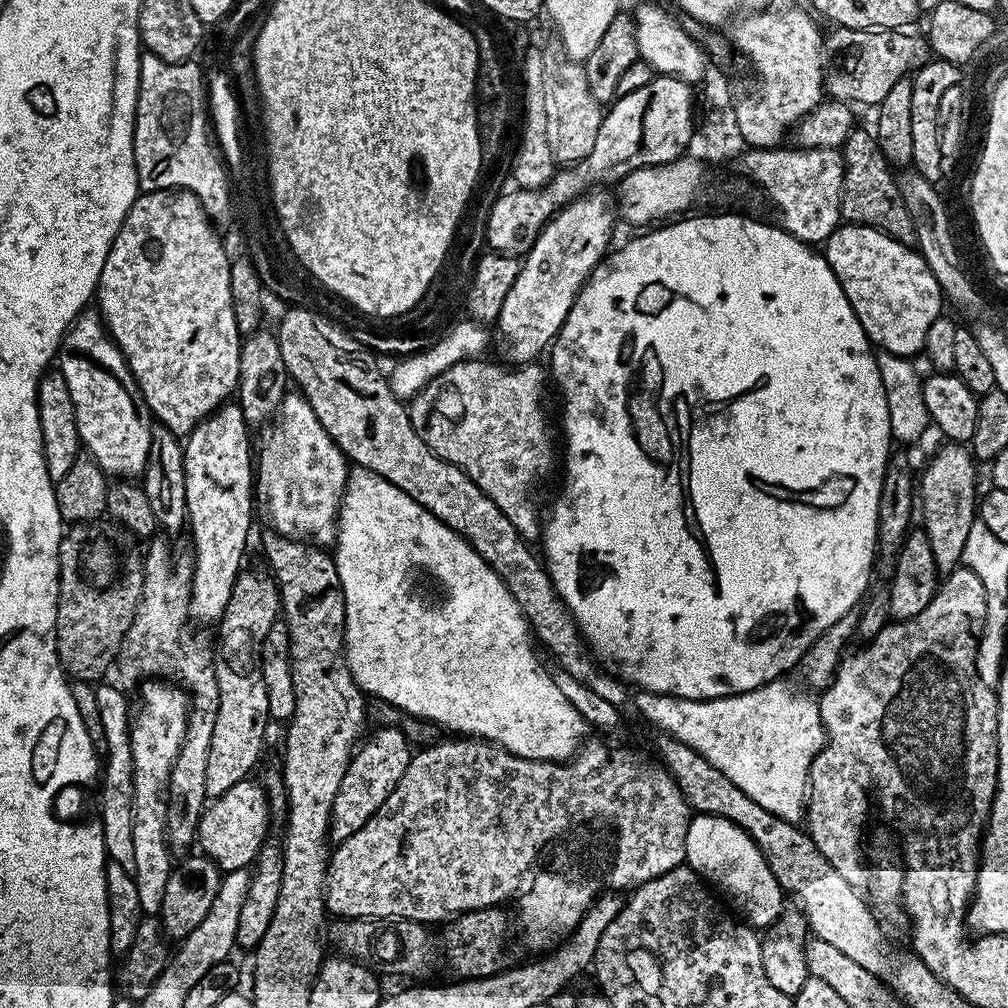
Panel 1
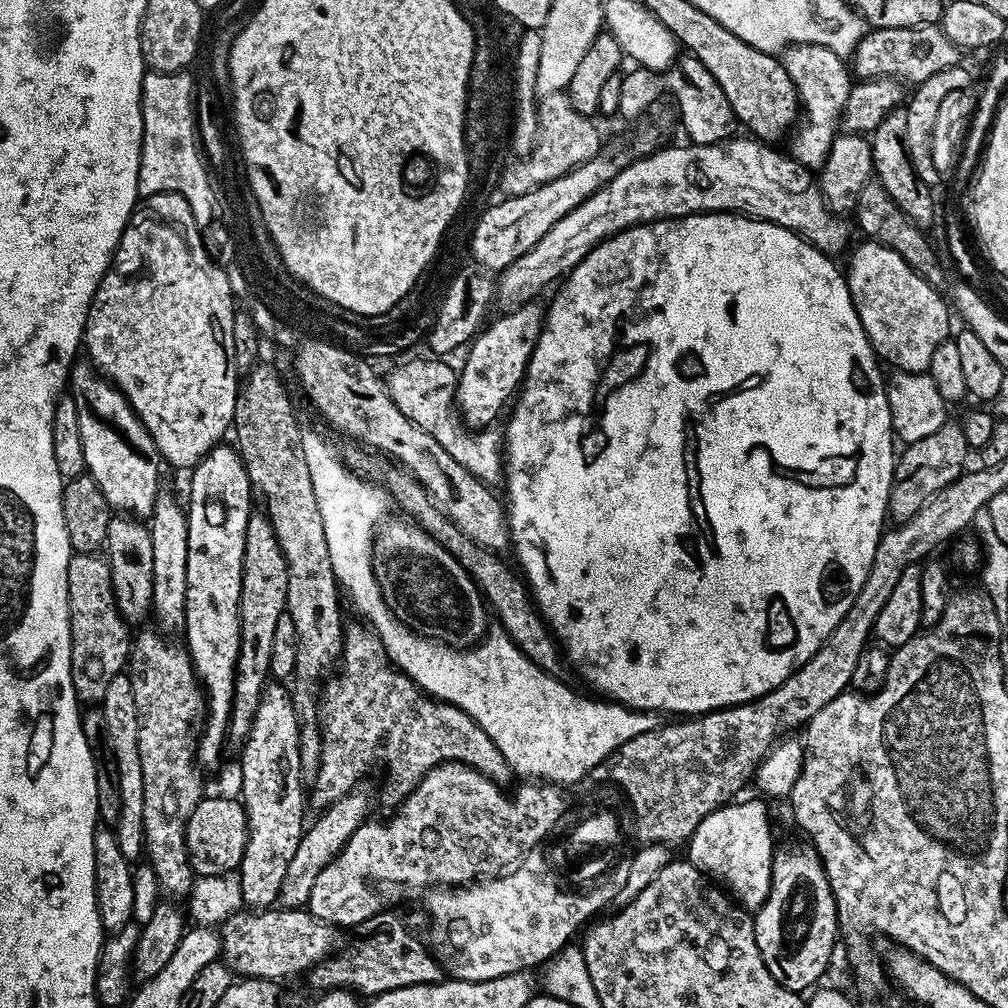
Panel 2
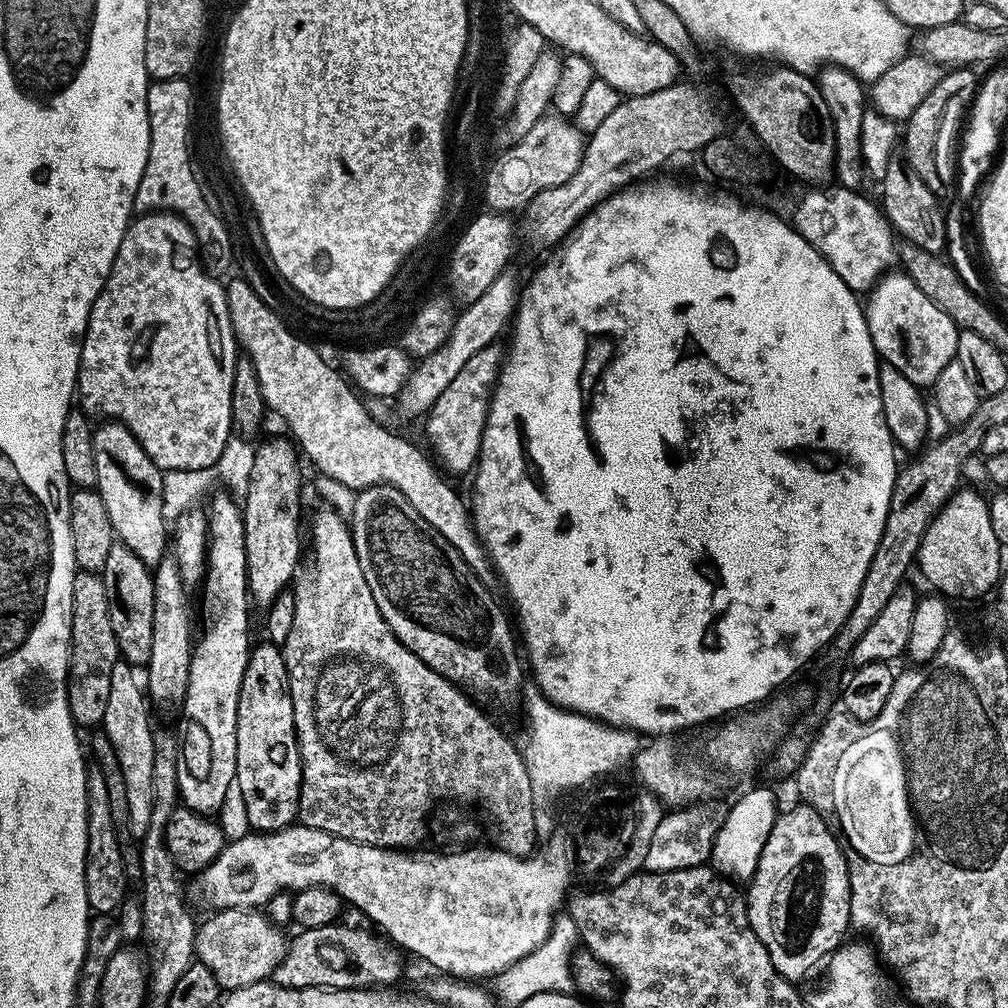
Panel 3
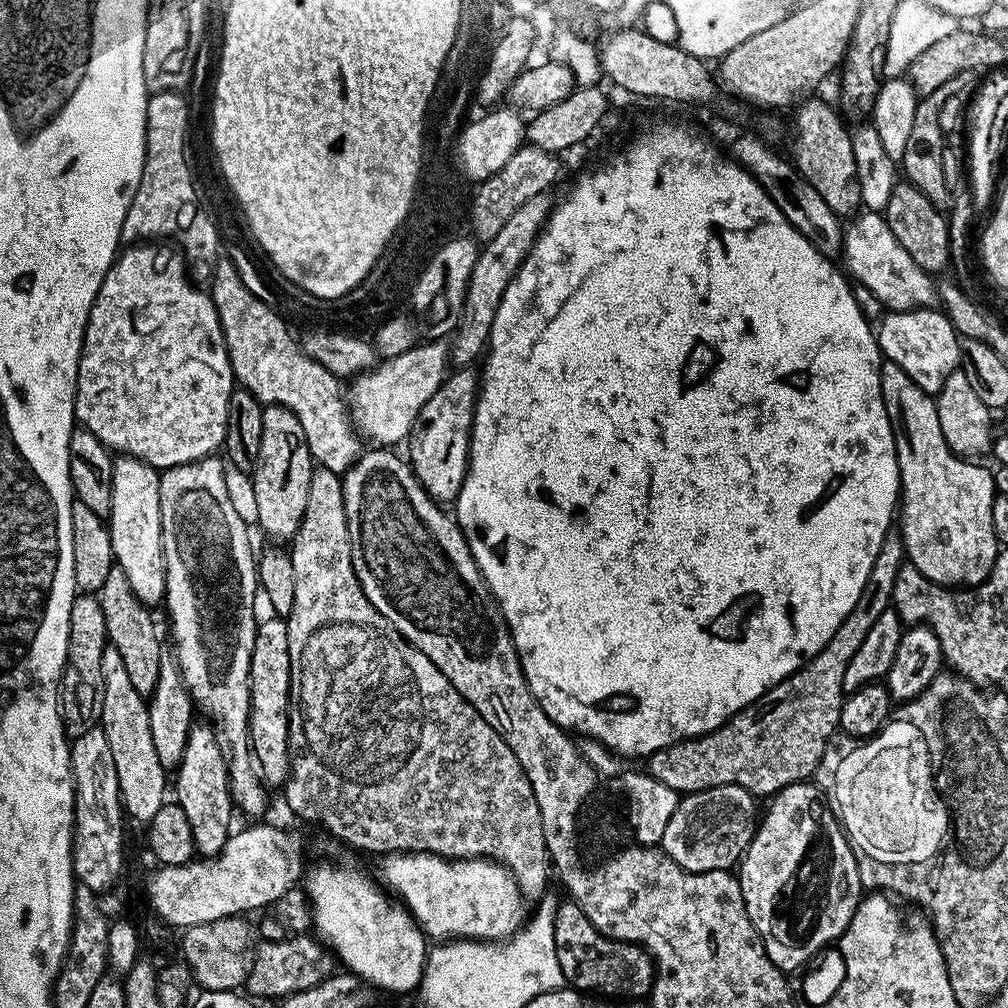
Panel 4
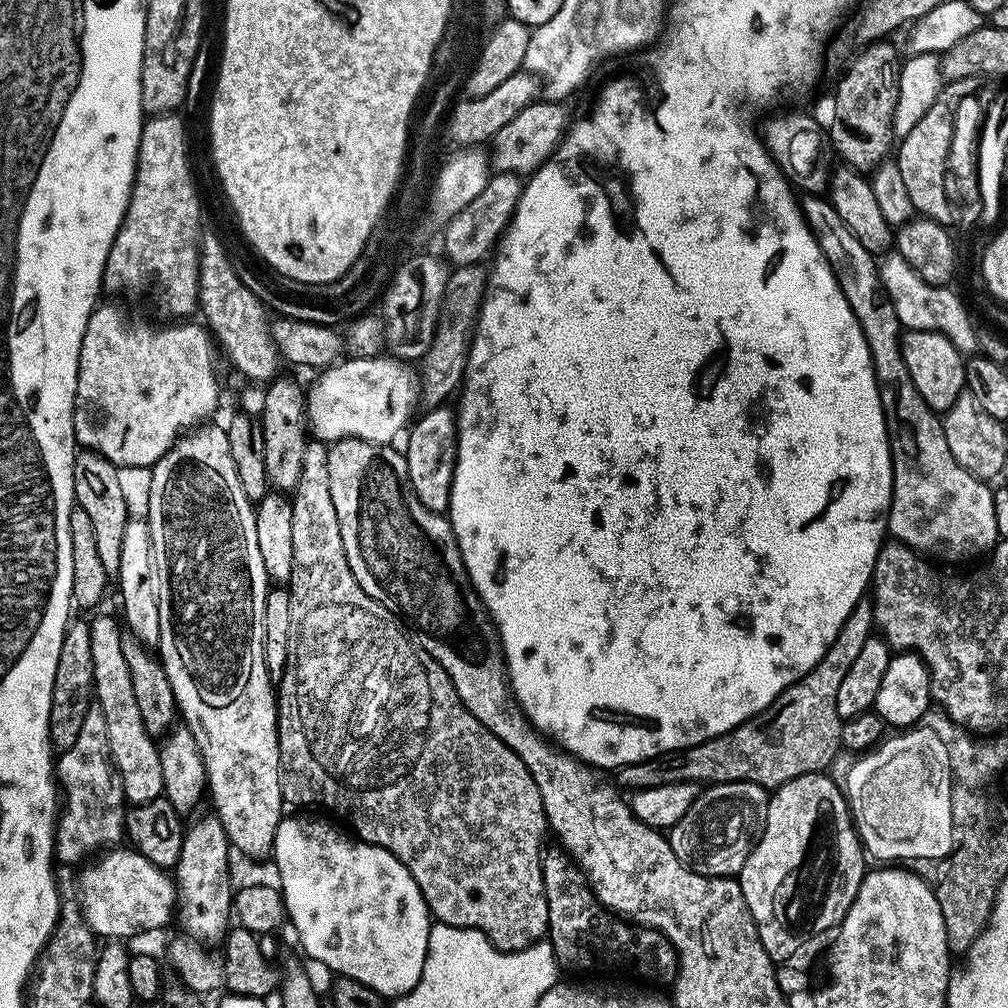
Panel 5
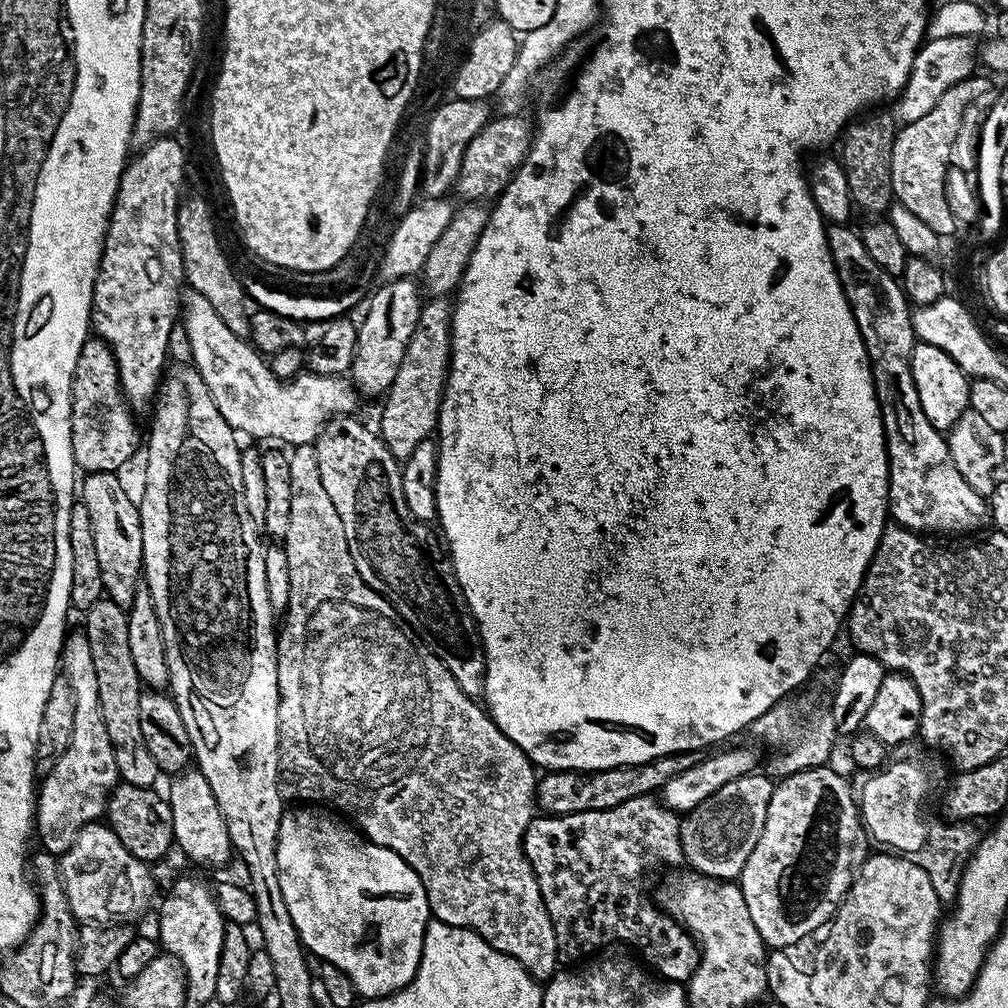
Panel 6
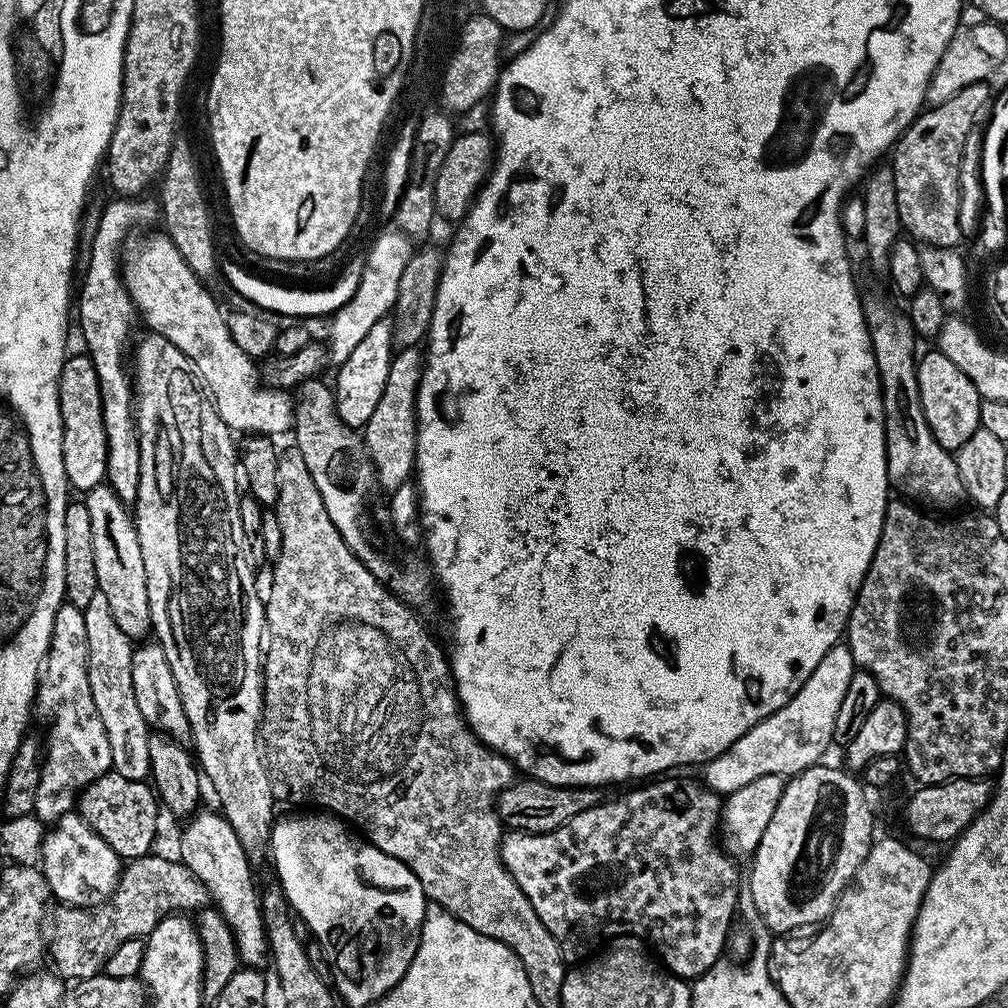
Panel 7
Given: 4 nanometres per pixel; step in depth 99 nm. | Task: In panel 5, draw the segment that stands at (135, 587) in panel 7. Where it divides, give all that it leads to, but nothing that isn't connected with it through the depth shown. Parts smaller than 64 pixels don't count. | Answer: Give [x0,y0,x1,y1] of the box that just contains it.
[72,450,130,578]

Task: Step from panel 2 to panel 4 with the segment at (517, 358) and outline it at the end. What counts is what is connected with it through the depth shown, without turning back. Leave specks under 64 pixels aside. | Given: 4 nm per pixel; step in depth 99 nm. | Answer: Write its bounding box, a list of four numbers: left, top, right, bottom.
[407,366,478,506]

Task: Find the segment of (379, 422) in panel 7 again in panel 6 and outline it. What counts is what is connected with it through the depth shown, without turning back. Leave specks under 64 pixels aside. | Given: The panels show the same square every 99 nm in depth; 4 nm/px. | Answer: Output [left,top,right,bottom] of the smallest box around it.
[378,296,453,462]

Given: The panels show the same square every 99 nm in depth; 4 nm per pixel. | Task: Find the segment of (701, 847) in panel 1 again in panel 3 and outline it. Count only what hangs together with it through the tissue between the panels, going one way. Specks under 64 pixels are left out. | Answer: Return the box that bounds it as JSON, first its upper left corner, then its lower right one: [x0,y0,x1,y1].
[711,789,777,882]

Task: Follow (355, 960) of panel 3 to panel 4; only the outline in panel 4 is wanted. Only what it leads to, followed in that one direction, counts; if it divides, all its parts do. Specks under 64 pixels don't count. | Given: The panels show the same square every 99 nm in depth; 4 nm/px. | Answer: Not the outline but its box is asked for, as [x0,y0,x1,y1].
[246,934,334,1002]

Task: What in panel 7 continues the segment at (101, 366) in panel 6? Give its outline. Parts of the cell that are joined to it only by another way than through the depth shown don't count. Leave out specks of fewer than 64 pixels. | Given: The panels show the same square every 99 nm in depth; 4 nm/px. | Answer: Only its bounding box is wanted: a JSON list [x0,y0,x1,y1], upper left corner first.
[58,354,106,494]

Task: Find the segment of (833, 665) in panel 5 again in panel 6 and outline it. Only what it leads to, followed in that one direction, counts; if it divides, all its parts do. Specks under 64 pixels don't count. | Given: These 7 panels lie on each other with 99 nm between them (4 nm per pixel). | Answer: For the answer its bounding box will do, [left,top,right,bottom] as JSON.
[535,698,838,816]

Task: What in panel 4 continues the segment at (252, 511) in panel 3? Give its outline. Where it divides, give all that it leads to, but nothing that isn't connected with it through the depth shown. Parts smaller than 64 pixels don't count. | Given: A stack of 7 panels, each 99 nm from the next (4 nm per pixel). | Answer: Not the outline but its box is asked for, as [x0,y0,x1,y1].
[250,404,314,541]

